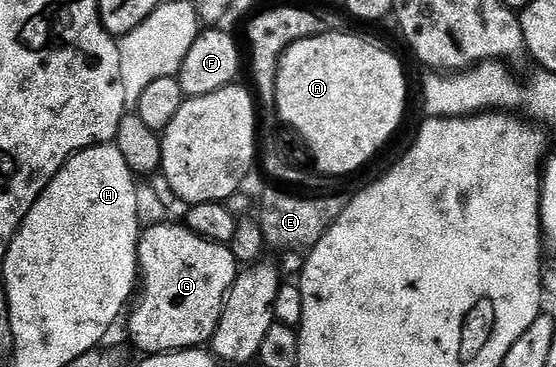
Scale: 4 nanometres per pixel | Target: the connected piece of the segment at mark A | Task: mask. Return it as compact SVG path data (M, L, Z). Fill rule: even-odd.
M323 33L316 37L308 37L296 41L282 55L282 60L278 66L278 76L274 86L274 107L278 115L294 130L293 134L301 139L310 150L310 158L314 160L314 166L318 168L323 176L326 175L350 175L353 171L358 171L394 134L398 131L398 126L402 123L402 118L406 115L406 75L402 72L402 63L390 51L385 51L382 47L377 47L374 43L369 43L366 39L361 39L358 35L329 35Z

